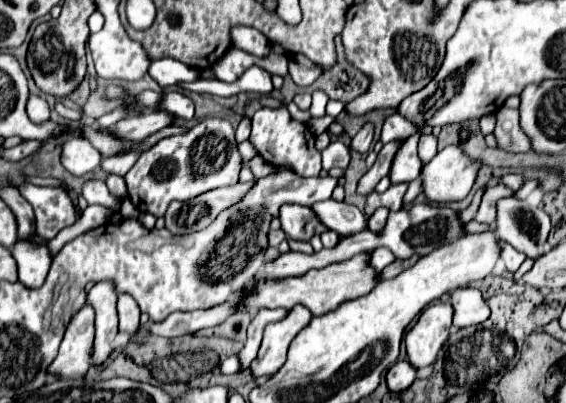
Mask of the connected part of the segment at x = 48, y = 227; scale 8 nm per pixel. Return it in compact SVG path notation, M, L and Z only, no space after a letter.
M32 183L18 187L22 197L32 205L36 215L36 231L42 239L50 241L64 227L76 221L72 199L64 189L58 187L38 187Z

